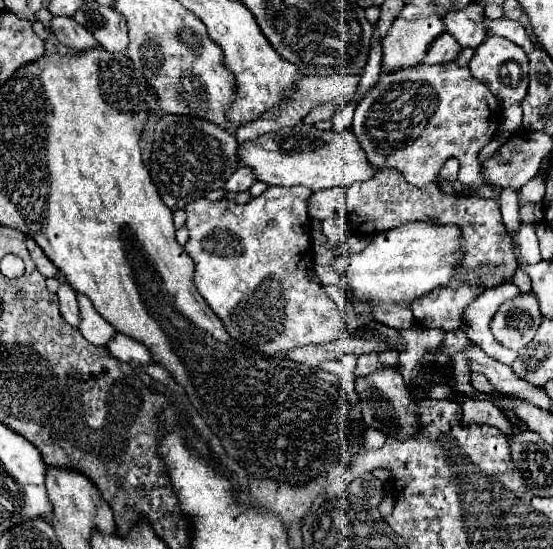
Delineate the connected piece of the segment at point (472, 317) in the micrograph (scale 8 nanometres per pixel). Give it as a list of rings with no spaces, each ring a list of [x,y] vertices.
[[[500,284],[496,288],[484,290],[482,296],[476,300],[476,304],[470,304],[462,320],[462,330],[466,332],[466,336],[474,344],[478,344],[488,356],[494,356],[508,366],[512,366],[517,353],[510,349],[507,350],[494,339],[490,330],[490,322],[492,316],[498,312],[498,308],[506,300],[512,300],[520,294],[522,294],[520,288],[510,286],[510,284]]]

